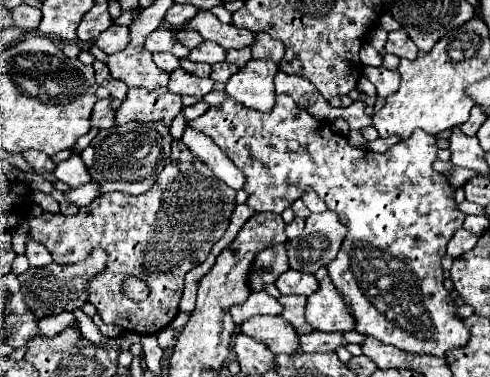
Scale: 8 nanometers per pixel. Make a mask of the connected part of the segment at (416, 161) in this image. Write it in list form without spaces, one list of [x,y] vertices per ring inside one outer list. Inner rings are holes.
[[[278,94],[276,108],[272,108],[268,114],[252,112],[240,102],[226,98],[222,104],[210,106],[196,120],[186,122],[186,126],[208,134],[244,172],[244,192],[248,194],[246,204],[254,212],[270,210],[282,214],[308,190],[318,192],[326,206],[338,212],[342,224],[348,226],[348,234],[336,260],[332,260],[332,264],[326,268],[328,276],[344,298],[344,304],[350,308],[358,332],[374,336],[380,342],[392,344],[406,352],[422,352],[432,356],[444,356],[450,348],[464,346],[468,342],[468,328],[458,318],[454,298],[442,284],[442,258],[446,254],[446,244],[454,232],[462,228],[466,214],[456,208],[456,188],[448,184],[448,176],[432,168],[438,158],[434,136],[416,130],[408,140],[400,140],[384,154],[376,154],[366,148],[354,148],[348,144],[346,136],[332,132],[328,122],[316,120],[306,110],[298,108],[288,94]]]

